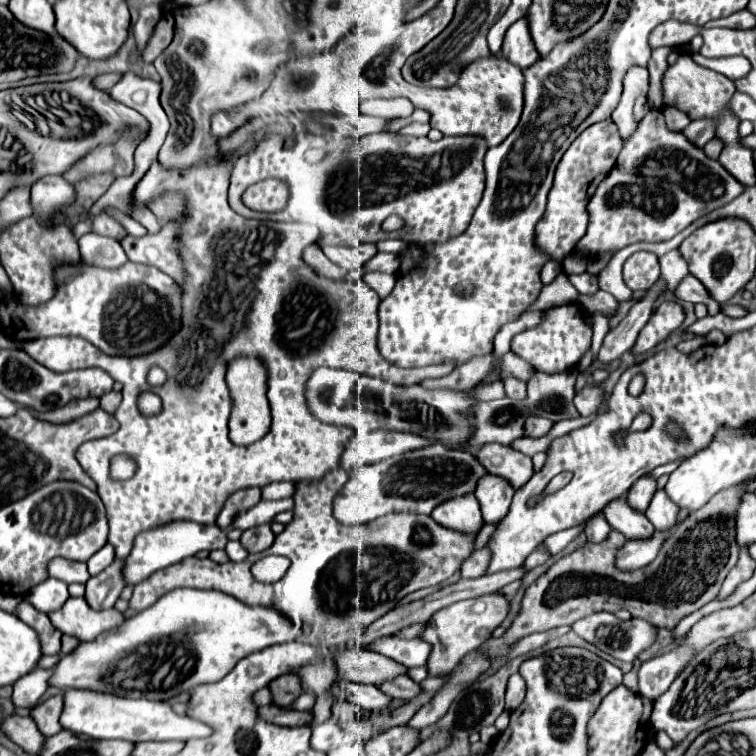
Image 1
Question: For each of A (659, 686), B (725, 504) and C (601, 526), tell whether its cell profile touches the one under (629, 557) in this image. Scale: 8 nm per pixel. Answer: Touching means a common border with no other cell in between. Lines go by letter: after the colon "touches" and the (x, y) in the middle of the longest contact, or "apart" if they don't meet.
A: apart
B: touches (640, 567)
C: apart

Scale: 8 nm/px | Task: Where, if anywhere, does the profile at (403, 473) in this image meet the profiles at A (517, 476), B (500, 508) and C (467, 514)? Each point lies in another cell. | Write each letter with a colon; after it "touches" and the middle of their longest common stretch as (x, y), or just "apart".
A: touches (480, 461)
B: touches (479, 480)
C: touches (450, 500)

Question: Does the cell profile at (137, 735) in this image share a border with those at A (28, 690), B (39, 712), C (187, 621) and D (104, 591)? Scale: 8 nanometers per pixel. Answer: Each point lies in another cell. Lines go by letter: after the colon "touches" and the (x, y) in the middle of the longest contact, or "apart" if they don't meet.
A: apart
B: touches (62, 710)
C: touches (116, 694)
D: apart

